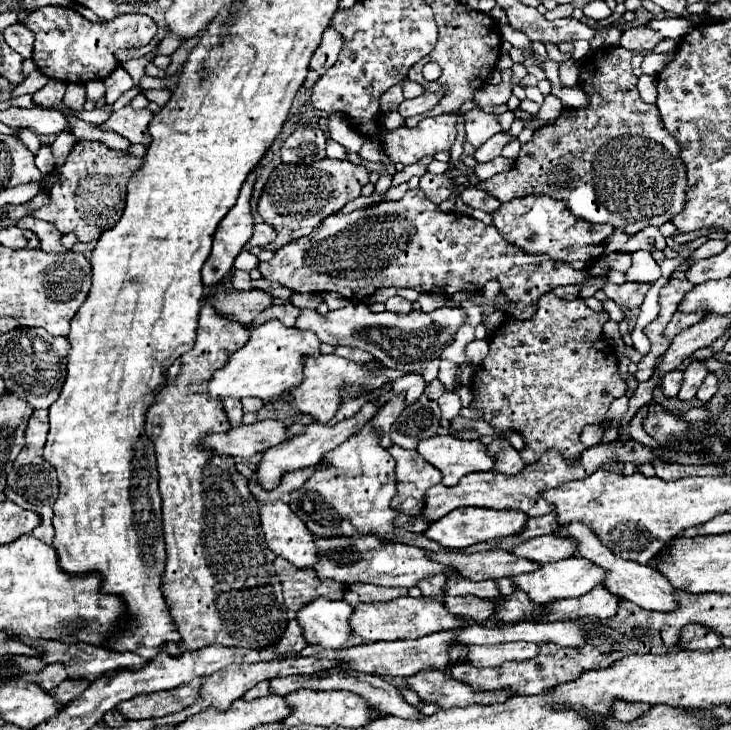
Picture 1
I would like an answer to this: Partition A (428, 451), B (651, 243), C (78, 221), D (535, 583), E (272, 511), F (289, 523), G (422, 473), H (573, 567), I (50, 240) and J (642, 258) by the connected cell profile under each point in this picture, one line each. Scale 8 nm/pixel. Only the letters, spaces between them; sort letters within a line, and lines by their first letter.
A
B
C
D H
E F
G
I
J

